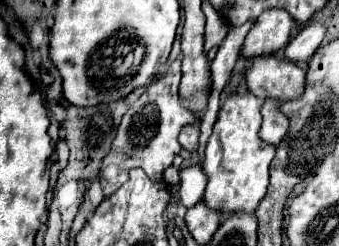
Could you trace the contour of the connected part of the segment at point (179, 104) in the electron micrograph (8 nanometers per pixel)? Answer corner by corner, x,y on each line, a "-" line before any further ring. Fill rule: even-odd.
177,57
171,65
167,75
163,75
159,81
151,83
145,93
129,107
127,115
123,117
117,137
111,145
109,155
103,159
103,167
107,165
117,165
119,167
119,179
117,183
127,181
127,171
133,167
141,167
149,179
161,181
163,171
173,163
175,155
181,151
181,145
177,141
179,131
185,125
195,125
199,119
193,115
193,111
185,109
183,99
179,95
179,81
181,81
181,57
-
129,155
129,157
121,157

